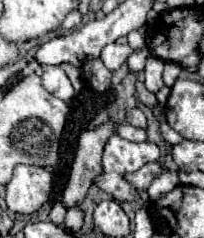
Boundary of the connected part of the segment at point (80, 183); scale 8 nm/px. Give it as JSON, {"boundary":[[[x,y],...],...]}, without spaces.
{"boundary":[[[104,122],[96,130],[86,130],[80,134],[74,164],[70,168],[70,178],[62,192],[62,204],[66,208],[80,206],[90,186],[94,184],[96,176],[102,174],[102,150],[112,134],[114,134],[112,122]]]}

